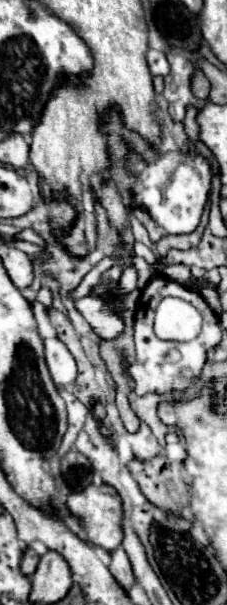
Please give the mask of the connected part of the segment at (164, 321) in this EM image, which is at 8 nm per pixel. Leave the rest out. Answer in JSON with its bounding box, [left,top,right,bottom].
[155,297,201,341]

